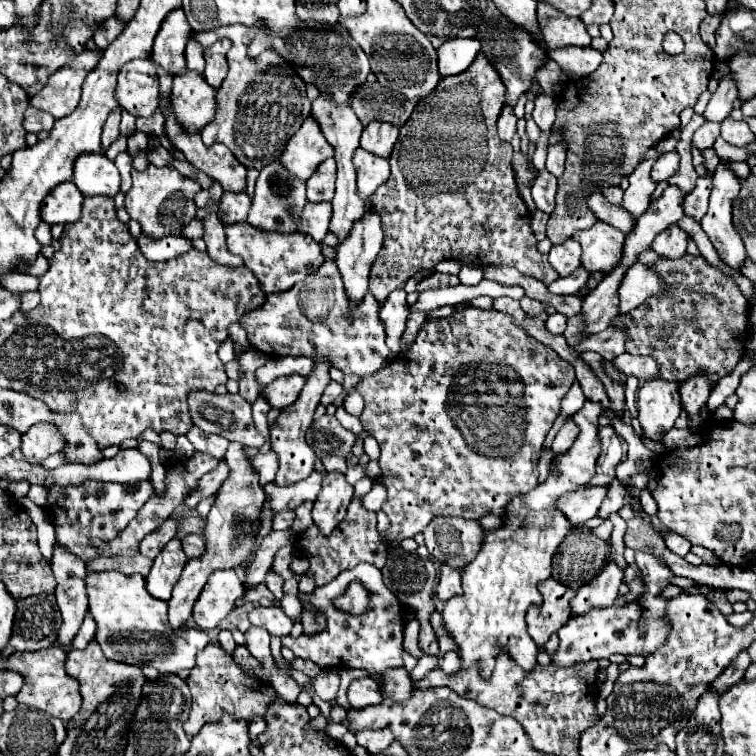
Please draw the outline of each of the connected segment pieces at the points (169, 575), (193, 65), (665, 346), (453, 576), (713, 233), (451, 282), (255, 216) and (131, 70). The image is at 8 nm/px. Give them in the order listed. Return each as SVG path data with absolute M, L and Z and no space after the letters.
M180 539L168 541L168 545L154 559L154 565L146 577L148 593L154 595L156 599L168 601L172 587L178 583L186 561L188 561L188 557L184 555L184 551L180 547Z
M194 39L188 41L188 45L186 45L186 65L188 65L188 69L194 69L194 71L198 71L198 73L204 71L202 51L204 51L204 49L202 49L202 45L200 45L198 41L194 41Z
M686 255L684 259L660 259L656 265L652 265L652 269L664 271L664 279L672 281L672 287L676 287L676 295L672 295L674 299L648 299L648 303L632 309L628 315L620 315L618 319L614 319L616 327L624 327L628 331L626 351L632 355L654 357L660 363L660 377L676 379L678 383L682 383L696 371L708 371L712 379L720 379L720 375L732 371L744 351L750 317L746 297L736 287L736 283L720 269L710 267L704 257Z
M444 563L440 567L440 583L436 587L436 595L442 601L446 601L446 599L450 599L454 595L460 595L460 591L462 591L460 581L462 581L462 571Z
M720 161L716 167L716 173L712 177L712 193L710 193L710 207L708 213L702 217L702 229L708 233L712 245L716 247L720 259L724 263L728 263L734 269L740 269L742 261L746 259L746 251L744 251L744 243L740 239L740 235L736 233L734 225L732 225L732 201L736 199L736 195L740 193L740 179L738 175L728 167L728 161Z
M432 273L430 277L426 277L426 279L422 279L420 283L418 283L418 287L416 287L416 291L418 293L422 293L422 291L426 291L426 289L440 289L440 287L454 287L454 285L458 285L460 283L460 279L456 277L456 275L446 275L446 273Z
M274 161L274 163L268 163L260 171L260 177L256 181L252 207L250 207L250 213L248 213L246 221L252 223L254 227L260 227L260 229L296 233L298 225L300 225L300 219L302 219L304 203L308 203L306 183L302 179L298 179L296 175L292 175L280 161Z
M150 59L128 61L118 75L118 103L134 117L150 117L158 109L158 77Z

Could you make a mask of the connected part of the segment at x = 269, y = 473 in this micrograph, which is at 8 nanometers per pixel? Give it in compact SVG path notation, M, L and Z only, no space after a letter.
M262 451L252 457L252 463L256 463L256 471L260 471L260 485L264 487L266 483L272 483L278 471L278 455L270 451Z

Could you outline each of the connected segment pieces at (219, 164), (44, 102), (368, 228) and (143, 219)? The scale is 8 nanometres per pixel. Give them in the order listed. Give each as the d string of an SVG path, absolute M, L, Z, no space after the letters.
M170 97L166 99L166 103L168 103L168 107L162 109L162 115L166 119L164 121L164 131L166 131L166 137L172 141L172 145L176 149L180 149L186 155L186 159L190 163L194 163L200 171L204 171L206 175L212 175L224 187L224 191L244 191L246 189L246 167L232 155L232 151L228 151L228 147L220 145L220 143L214 143L214 145L206 147L202 143L202 135L200 133L190 133L188 135L188 131L178 123L178 119L176 119L176 115L172 111Z
M62 67L60 71L50 75L40 93L30 97L30 105L40 111L52 113L54 119L66 117L76 109L80 101L80 85L82 83L76 83L76 69Z
M370 205L364 213L364 217L360 221L354 223L350 235L338 245L338 255L336 255L336 265L340 269L340 275L344 279L344 287L348 291L350 299L362 299L364 293L368 291L368 275L370 275L370 267L380 251L384 243L384 233L382 233L382 221L380 221L380 213L374 211Z
M148 165L146 171L132 171L132 189L126 193L126 211L132 219L142 225L142 233L154 239L166 235L180 235L182 229L196 217L196 203L194 195L202 187L188 177L182 177L172 167L156 167Z

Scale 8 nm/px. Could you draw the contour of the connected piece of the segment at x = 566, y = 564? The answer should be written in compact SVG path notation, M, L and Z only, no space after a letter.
M572 531L554 555L552 577L576 591L580 583L586 583L600 571L604 555L608 555L608 547L602 539L596 539L586 531Z

